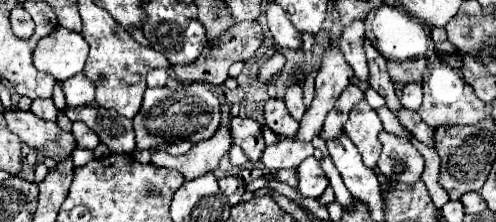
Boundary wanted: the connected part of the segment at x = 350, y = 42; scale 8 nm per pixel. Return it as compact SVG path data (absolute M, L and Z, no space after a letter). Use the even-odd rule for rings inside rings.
M358 20L344 28L340 36L340 50L348 60L348 64L354 68L354 74L360 80L368 80L368 64L366 64L362 42L364 42L364 22Z

